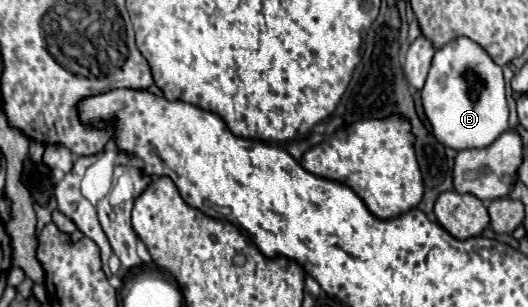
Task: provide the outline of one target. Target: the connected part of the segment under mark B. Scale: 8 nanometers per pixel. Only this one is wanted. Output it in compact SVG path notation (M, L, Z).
M465 36L435 50L421 98L435 138L453 150L485 148L509 128L503 70L487 56L483 46Z

